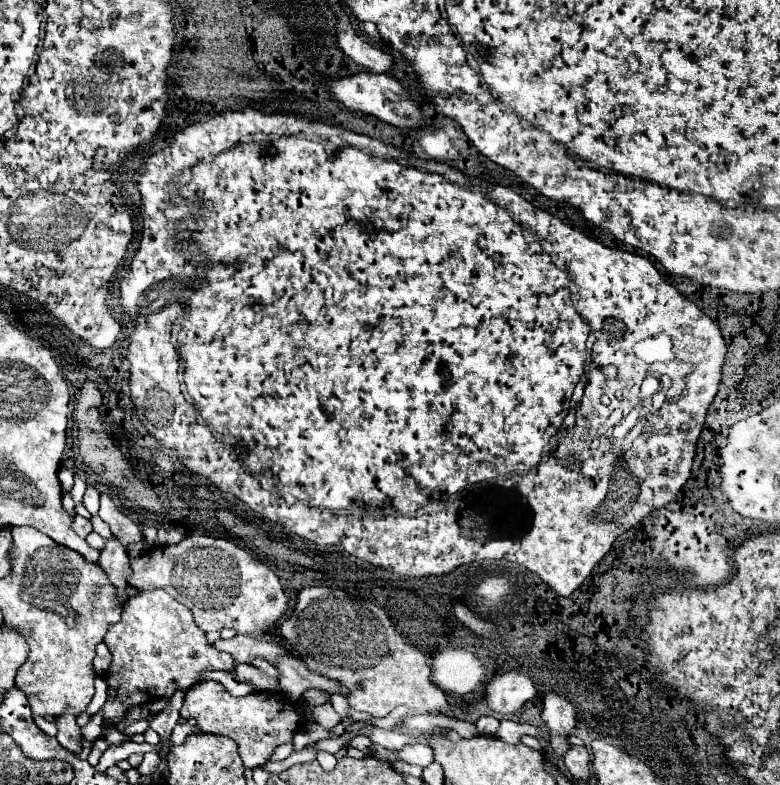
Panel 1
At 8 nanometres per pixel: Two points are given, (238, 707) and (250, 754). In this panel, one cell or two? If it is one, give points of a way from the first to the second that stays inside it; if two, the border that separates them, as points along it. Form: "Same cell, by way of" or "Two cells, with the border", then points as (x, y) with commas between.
Same cell, by way of (243, 729)

